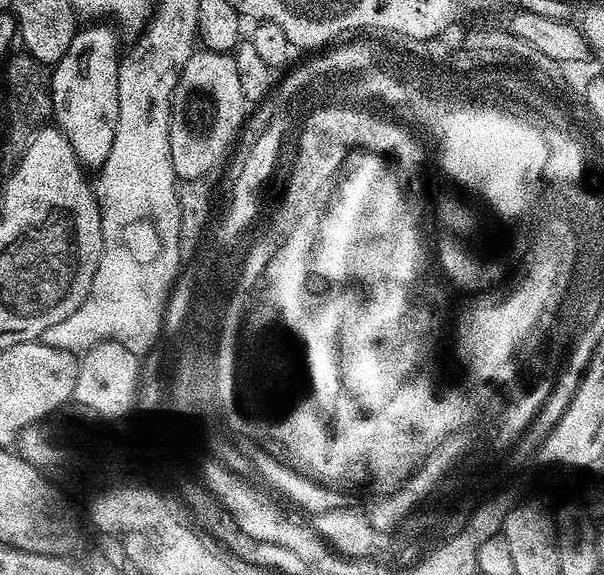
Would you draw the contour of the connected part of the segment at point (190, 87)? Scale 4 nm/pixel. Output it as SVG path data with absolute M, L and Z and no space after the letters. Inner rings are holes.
M194 50L183 73L177 78L169 113L174 176L181 181L206 178L210 174L208 171L230 154L246 118L247 104L233 55L224 51Z

